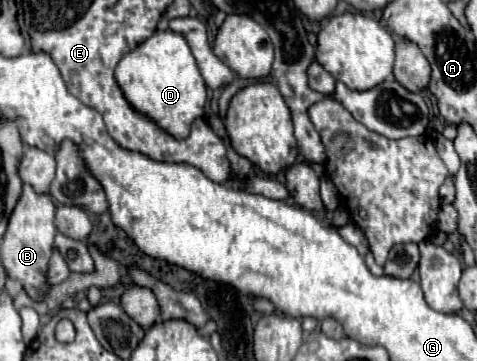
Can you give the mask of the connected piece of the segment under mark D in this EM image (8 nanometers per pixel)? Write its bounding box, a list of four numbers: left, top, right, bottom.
[116,30,208,138]

